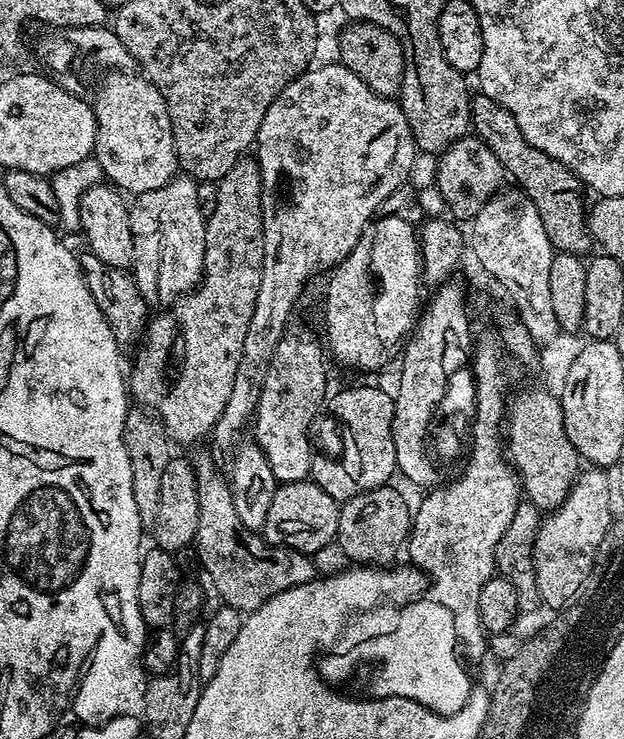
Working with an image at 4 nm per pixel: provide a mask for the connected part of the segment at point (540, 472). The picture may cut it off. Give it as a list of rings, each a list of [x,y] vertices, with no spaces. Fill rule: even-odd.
[[[544,386],[524,388],[516,397],[507,401],[506,411],[506,456],[511,461],[520,478],[522,492],[525,497],[541,510],[557,508],[570,494],[578,473],[582,468],[579,454],[574,450],[570,438],[566,438],[566,426],[562,418],[562,406],[557,393],[550,392]]]

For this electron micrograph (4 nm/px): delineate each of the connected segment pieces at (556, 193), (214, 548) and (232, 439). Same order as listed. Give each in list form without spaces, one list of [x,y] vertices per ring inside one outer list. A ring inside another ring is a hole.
[[[473,95],[471,131],[480,137],[483,144],[490,146],[494,158],[498,158],[505,173],[511,179],[513,176],[520,191],[528,195],[530,202],[534,202],[534,210],[538,210],[538,218],[542,218],[542,226],[546,226],[546,234],[556,252],[584,254],[588,247],[593,247],[594,241],[588,235],[588,217],[584,204],[586,192],[580,179],[562,162],[538,150],[538,146],[530,146],[522,130],[518,130],[514,114],[510,114],[506,106],[494,102],[494,98],[489,96]]]
[[[198,457],[194,460],[194,467],[198,482],[198,530],[194,541],[196,558],[227,607],[247,614],[258,610],[258,606],[274,598],[274,594],[282,594],[282,590],[317,579],[311,555],[282,545],[270,545],[260,532],[252,532],[242,526],[234,510],[229,477],[216,469],[210,457]]]
[[[333,62],[316,67],[309,67],[283,88],[278,98],[270,102],[262,126],[258,126],[254,159],[260,165],[264,187],[262,278],[258,282],[258,302],[254,302],[254,318],[250,318],[250,326],[246,326],[246,342],[242,346],[242,358],[238,361],[226,410],[222,410],[210,433],[210,440],[227,450],[235,449],[240,443],[245,435],[244,427],[247,424],[249,427],[256,415],[262,386],[266,386],[266,374],[270,374],[270,362],[274,362],[274,350],[278,350],[282,334],[293,323],[292,311],[304,283],[319,272],[327,273],[352,253],[382,202],[409,179],[412,163],[418,157],[406,114],[393,97],[374,94],[374,90],[345,64]]]

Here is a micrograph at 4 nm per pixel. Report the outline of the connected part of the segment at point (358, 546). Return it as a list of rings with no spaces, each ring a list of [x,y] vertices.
[[[393,486],[366,490],[340,504],[336,539],[356,566],[388,566],[407,545],[412,529],[413,509]]]

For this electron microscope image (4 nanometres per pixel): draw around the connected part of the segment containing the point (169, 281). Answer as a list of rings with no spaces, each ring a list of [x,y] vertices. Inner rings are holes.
[[[177,174],[166,186],[158,190],[139,193],[131,201],[128,217],[130,230],[134,234],[134,258],[131,271],[137,288],[152,306],[171,306],[179,296],[186,296],[199,285],[204,275],[204,251],[206,250],[206,219],[199,204],[197,181],[191,176]]]

